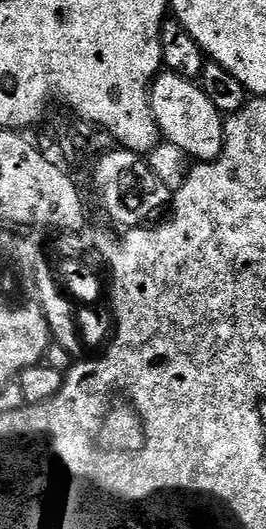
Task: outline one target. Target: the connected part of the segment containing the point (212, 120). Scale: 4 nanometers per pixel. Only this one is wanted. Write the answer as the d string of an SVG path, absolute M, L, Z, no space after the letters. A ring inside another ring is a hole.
M161 72L152 80L148 99L163 141L178 144L178 148L182 148L182 152L189 159L200 164L213 162L220 157L224 147L224 118L193 79L171 72Z

